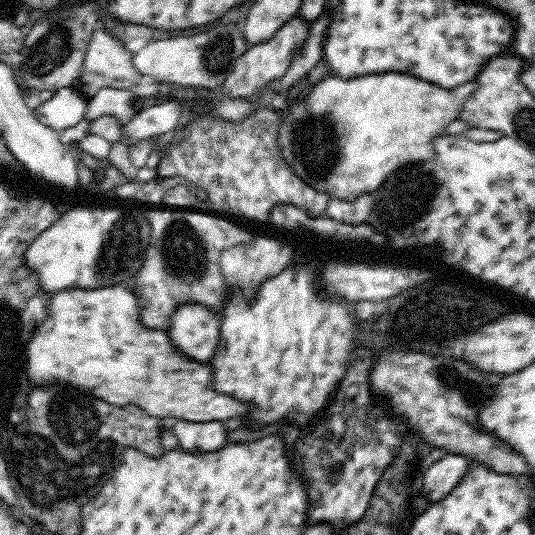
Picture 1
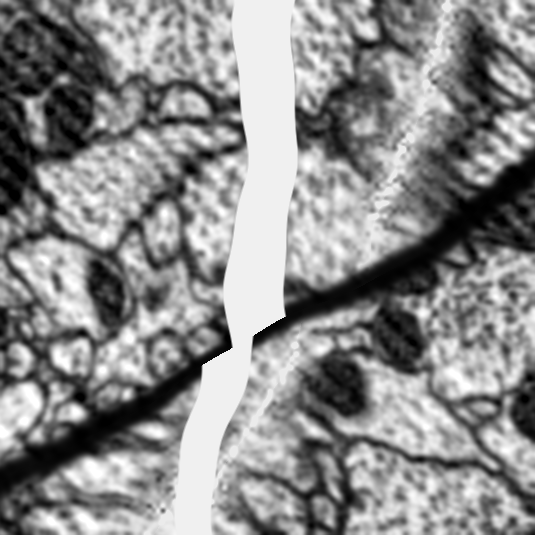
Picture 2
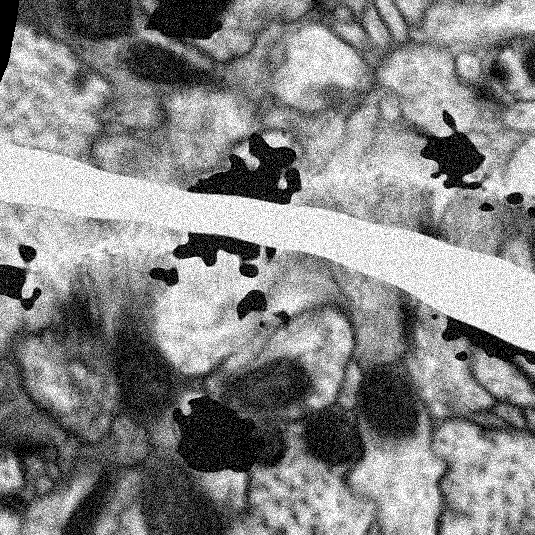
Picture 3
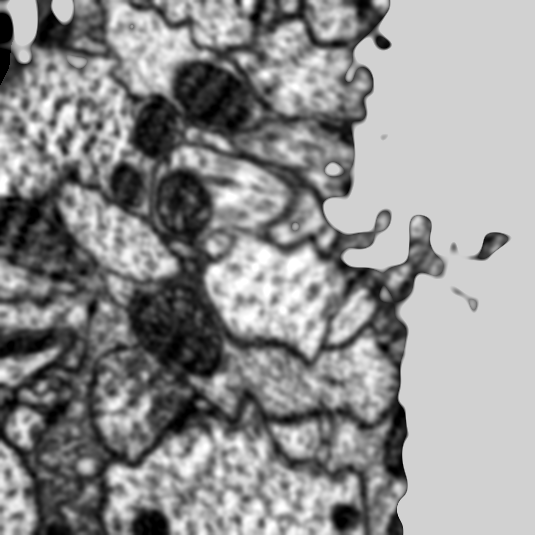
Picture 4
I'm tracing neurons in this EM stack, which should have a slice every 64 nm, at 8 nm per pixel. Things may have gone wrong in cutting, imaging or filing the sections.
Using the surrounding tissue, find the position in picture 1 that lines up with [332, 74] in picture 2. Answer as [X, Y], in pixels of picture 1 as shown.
[289, 477]

